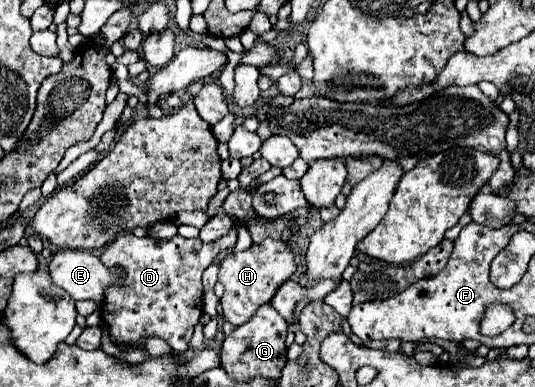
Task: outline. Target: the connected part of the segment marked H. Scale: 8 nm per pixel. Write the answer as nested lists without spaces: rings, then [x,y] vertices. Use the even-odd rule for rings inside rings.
[[[265,238],[261,244],[253,244],[245,252],[233,252],[229,254],[219,268],[219,282],[225,286],[225,294],[221,298],[223,316],[233,326],[241,326],[251,320],[251,316],[257,312],[259,306],[269,304],[279,286],[293,276],[297,270],[293,250],[287,242]]]

